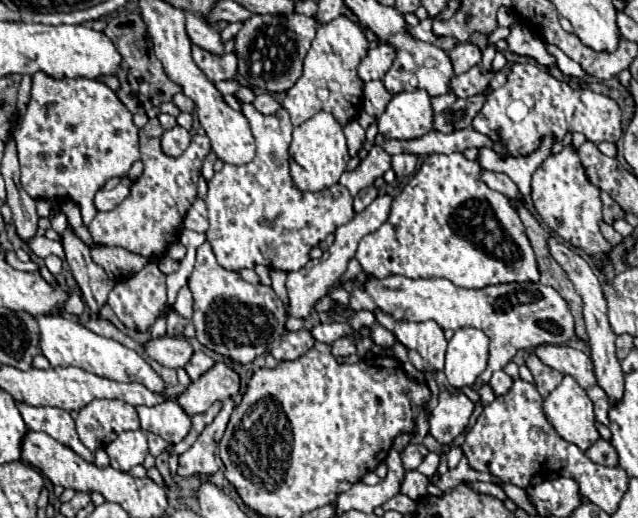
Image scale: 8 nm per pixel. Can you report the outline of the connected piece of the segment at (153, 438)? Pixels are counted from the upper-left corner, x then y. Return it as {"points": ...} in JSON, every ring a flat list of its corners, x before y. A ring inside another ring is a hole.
{"points":[[147,433,147,441,149,441,149,453,151,455,159,455,163,449,169,449,171,445,167,441,163,441,159,435,153,435,153,433]]}

